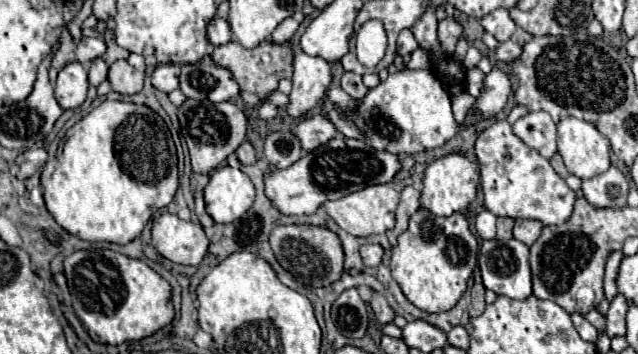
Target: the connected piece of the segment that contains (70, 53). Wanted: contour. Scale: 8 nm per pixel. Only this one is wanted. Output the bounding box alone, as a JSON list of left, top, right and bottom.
[50,27,76,83]

